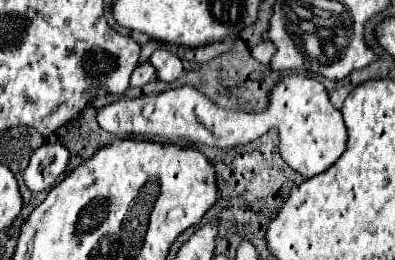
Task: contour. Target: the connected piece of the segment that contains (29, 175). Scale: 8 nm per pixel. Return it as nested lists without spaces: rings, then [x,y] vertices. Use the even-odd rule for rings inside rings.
[[[42,145],[30,157],[30,163],[24,171],[24,181],[32,193],[40,193],[46,187],[52,187],[64,173],[70,161],[70,153],[64,145]]]

